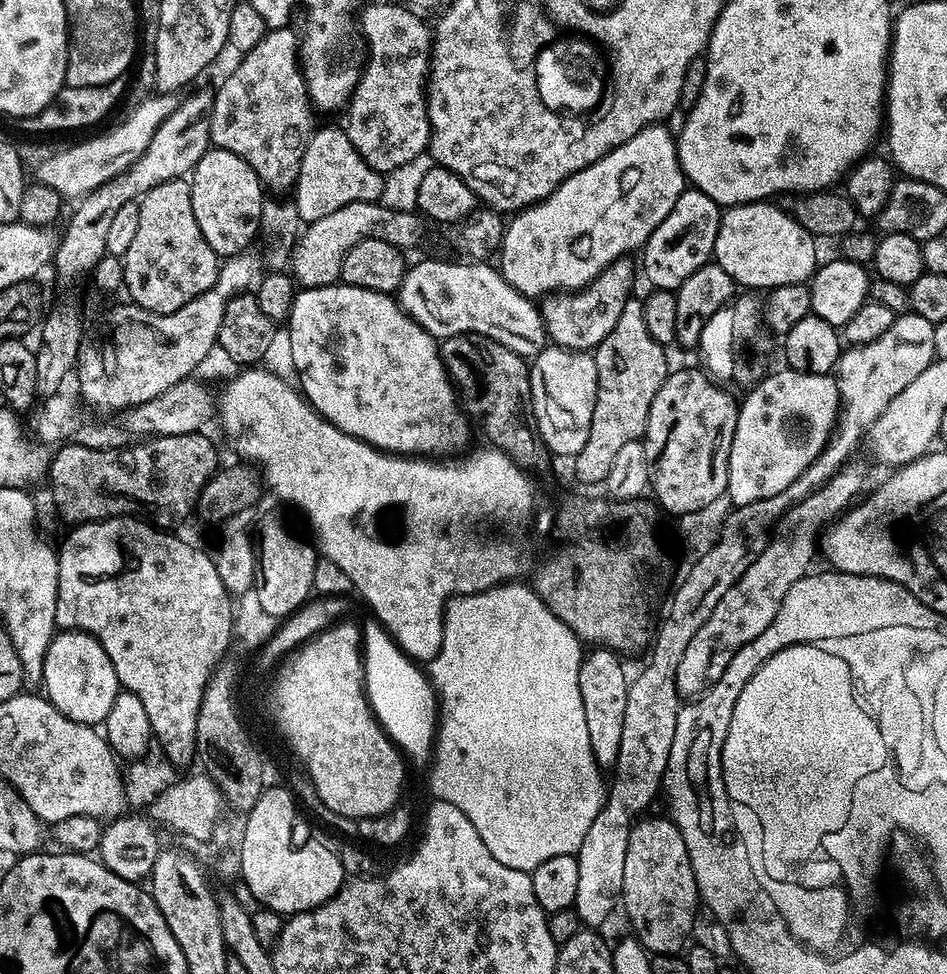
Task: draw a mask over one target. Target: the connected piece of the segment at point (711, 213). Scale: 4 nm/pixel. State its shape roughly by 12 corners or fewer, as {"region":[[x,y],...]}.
{"region":[[685,190],[642,249],[653,289],[713,259],[721,205]]}

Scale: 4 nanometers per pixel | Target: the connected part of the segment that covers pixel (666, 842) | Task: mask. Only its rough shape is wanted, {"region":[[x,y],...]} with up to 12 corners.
{"region":[[671,819],[629,830],[621,888],[652,954],[689,943],[702,904]]}

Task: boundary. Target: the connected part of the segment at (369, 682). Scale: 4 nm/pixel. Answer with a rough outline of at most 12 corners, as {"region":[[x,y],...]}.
{"region":[[374,618],[362,626],[365,695],[389,739],[429,765],[438,700]]}

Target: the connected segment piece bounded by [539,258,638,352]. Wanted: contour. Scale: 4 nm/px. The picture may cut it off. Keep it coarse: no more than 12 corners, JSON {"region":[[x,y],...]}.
{"region":[[621,258],[579,290],[539,305],[548,339],[594,350],[633,295]]}

